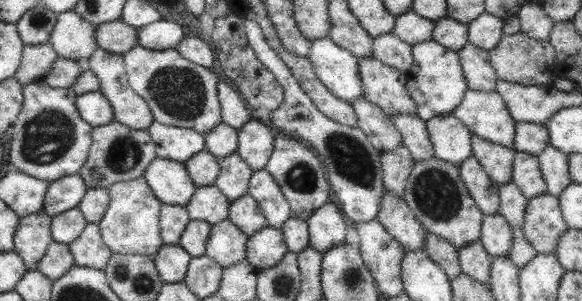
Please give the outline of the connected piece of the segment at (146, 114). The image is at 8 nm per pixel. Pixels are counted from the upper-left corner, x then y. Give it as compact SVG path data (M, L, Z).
M99 49L92 57L80 62L86 69L92 70L100 79L101 92L111 101L115 109L115 119L121 121L124 125L132 129L147 130L155 123L155 116L152 113L151 106L136 90L130 86L128 80L127 67L124 56L118 53L111 53L104 49Z

